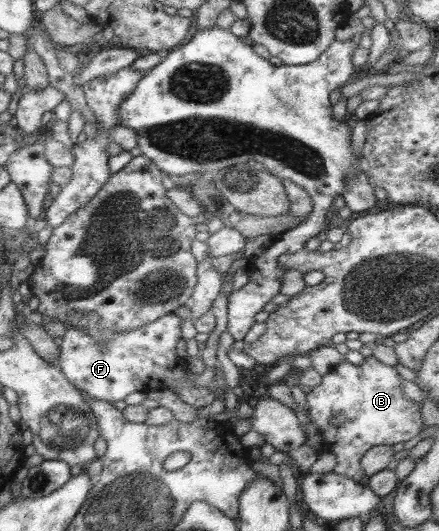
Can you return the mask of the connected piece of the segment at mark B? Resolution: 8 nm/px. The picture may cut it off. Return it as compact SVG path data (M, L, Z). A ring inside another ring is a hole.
M374 356L364 358L357 365L344 359L320 380L319 385L305 394L305 405L311 423L320 431L322 450L335 456L333 472L359 483L364 474L360 459L370 447L403 443L422 431L421 403L405 398L401 386L404 379L393 366L379 362ZM335 414L344 416L341 426L331 425L331 417Z

